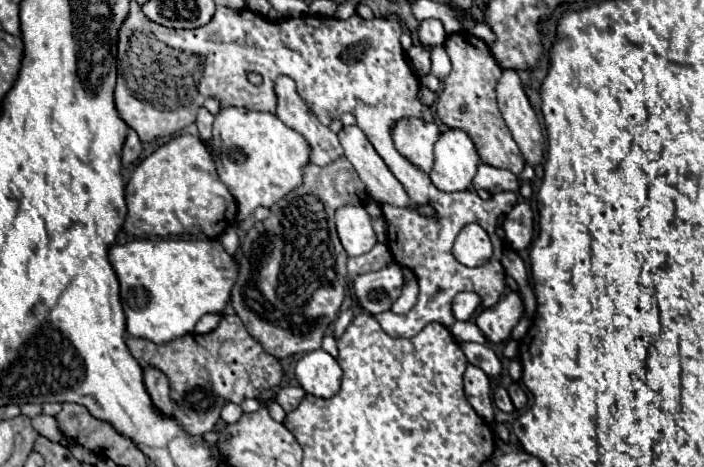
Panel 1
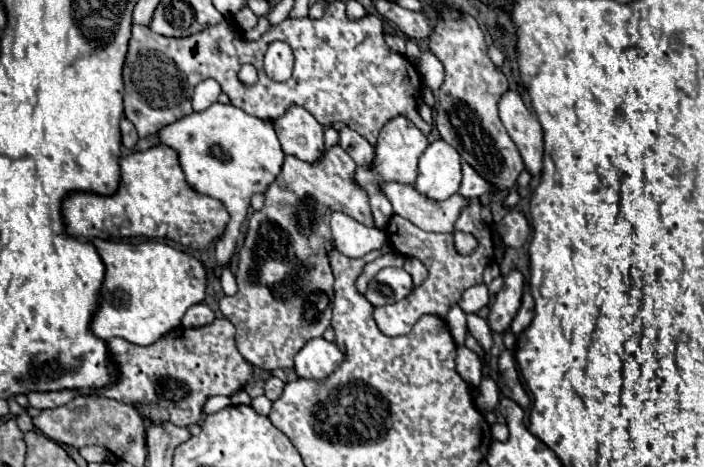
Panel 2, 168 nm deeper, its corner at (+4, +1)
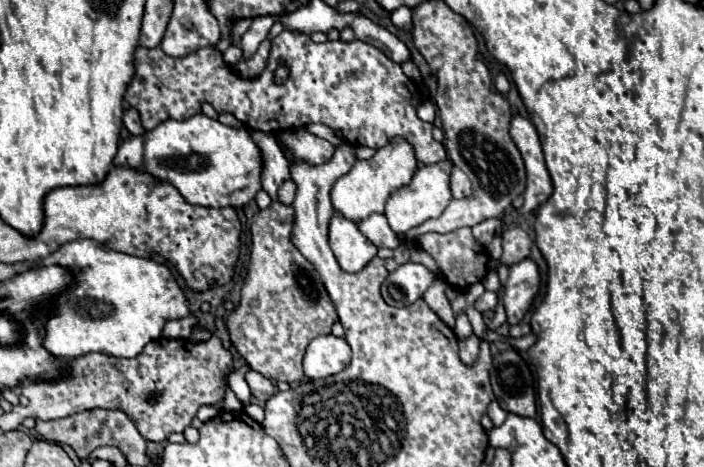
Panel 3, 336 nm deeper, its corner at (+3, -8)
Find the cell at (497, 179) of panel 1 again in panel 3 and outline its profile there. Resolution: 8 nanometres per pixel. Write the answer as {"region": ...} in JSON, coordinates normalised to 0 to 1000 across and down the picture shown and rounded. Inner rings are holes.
{"region":[[[645,355],[642,373],[639,373],[639,407],[642,407],[645,424],[659,424],[659,420],[670,415],[668,385],[665,385],[665,377],[651,355]]]}

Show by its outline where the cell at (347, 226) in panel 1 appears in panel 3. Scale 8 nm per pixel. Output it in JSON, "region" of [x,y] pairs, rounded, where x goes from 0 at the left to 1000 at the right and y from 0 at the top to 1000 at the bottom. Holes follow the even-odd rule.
{"region":[[[483,458],[469,471],[469,531],[489,582],[511,582],[537,540],[537,531],[509,493],[509,484]]]}

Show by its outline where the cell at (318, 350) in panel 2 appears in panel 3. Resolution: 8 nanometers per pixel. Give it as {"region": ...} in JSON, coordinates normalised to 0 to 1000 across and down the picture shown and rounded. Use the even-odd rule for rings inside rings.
{"region":[[[474,715],[452,719],[440,732],[432,762],[432,801],[440,814],[463,809],[486,797],[497,779],[497,741]]]}

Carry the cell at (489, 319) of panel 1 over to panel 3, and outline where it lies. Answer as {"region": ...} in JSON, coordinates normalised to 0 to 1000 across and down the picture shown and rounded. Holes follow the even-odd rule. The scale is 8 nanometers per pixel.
{"region":[[[747,552],[724,570],[724,587],[722,587],[719,621],[713,638],[724,698],[741,690],[764,621],[767,621],[767,578],[756,552]]]}

